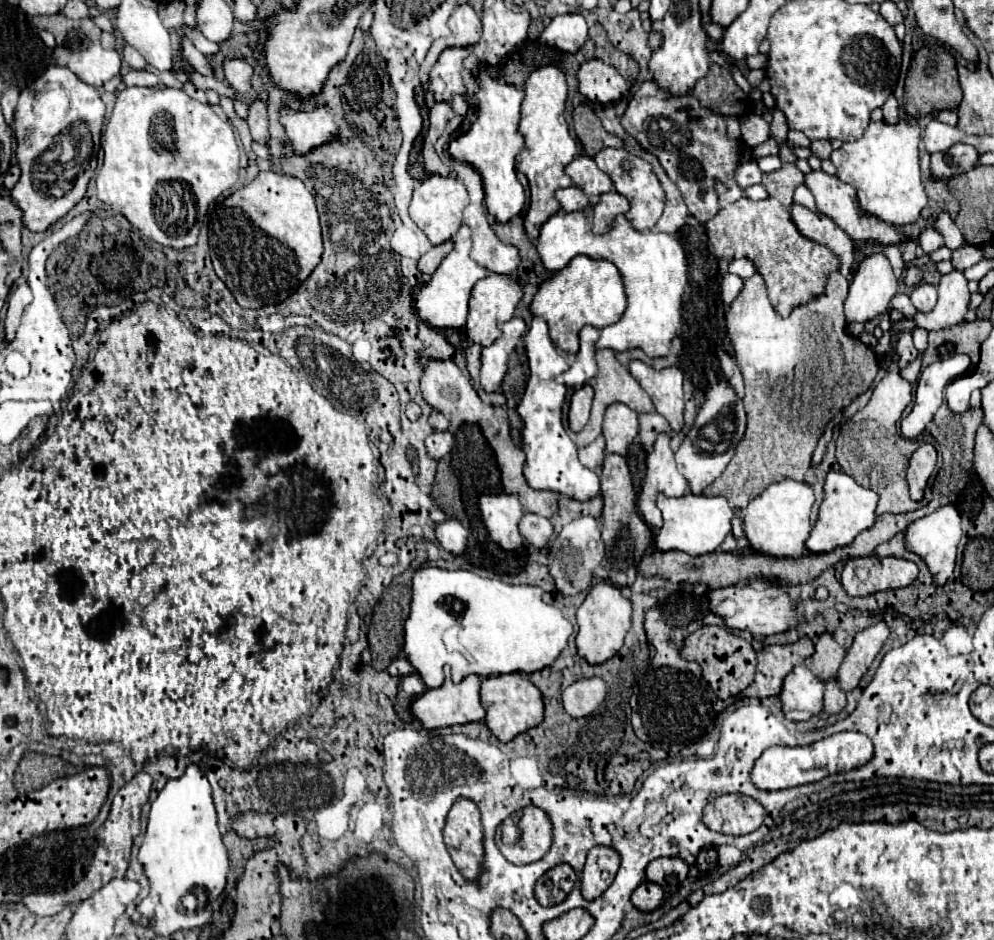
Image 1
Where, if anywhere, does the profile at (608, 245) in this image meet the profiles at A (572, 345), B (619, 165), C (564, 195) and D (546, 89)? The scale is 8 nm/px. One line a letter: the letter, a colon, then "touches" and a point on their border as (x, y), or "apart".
A: touches (620, 276)
B: touches (633, 226)
C: touches (574, 211)
D: touches (545, 222)

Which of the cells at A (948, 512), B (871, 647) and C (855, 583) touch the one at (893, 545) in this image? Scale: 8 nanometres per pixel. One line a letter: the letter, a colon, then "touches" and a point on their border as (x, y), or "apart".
A: touches (908, 549)
B: apart
C: touches (895, 556)

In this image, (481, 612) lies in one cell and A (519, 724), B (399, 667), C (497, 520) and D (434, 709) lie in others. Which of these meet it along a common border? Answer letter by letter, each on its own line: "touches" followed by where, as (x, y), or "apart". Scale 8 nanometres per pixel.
A: touches (505, 674)
B: touches (410, 662)
C: apart
D: touches (454, 681)

